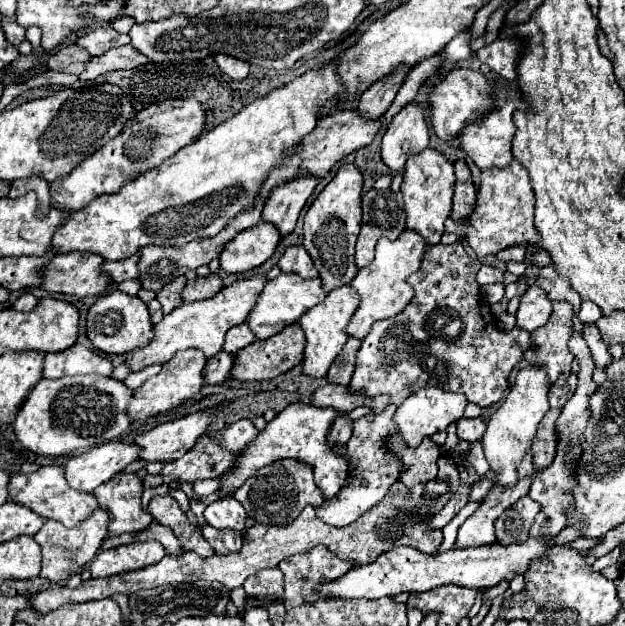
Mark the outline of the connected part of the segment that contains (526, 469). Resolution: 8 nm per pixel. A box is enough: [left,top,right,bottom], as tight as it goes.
[518,450,535,478]

